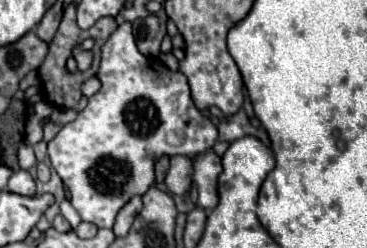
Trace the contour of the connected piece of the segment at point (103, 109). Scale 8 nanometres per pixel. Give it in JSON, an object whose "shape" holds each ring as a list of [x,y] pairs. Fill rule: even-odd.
{"shape":[[[130,22],[120,24],[120,26],[116,28],[116,32],[104,42],[102,54],[100,54],[100,66],[98,66],[98,74],[96,74],[96,76],[98,76],[98,80],[102,82],[100,90],[98,90],[94,96],[88,98],[88,106],[86,106],[82,112],[78,112],[78,118],[76,118],[76,120],[70,122],[70,124],[66,124],[66,126],[56,134],[56,138],[54,138],[52,142],[48,142],[48,156],[50,156],[50,162],[52,162],[54,170],[58,172],[58,176],[62,178],[62,182],[66,184],[66,188],[68,188],[68,192],[70,192],[70,202],[72,202],[72,206],[78,210],[80,218],[86,220],[86,222],[96,224],[98,228],[112,228],[118,210],[120,210],[122,206],[126,206],[134,196],[144,196],[144,194],[148,192],[148,188],[154,184],[154,164],[156,164],[156,158],[160,158],[162,154],[170,154],[170,156],[172,156],[172,154],[182,154],[182,156],[190,156],[190,158],[192,158],[192,156],[198,154],[198,152],[206,152],[206,150],[210,150],[210,148],[214,146],[214,142],[218,140],[218,130],[216,130],[216,126],[212,124],[212,120],[210,120],[208,116],[204,116],[204,114],[196,108],[196,104],[194,104],[194,100],[192,100],[192,94],[190,94],[190,86],[188,86],[186,76],[184,76],[182,72],[172,72],[166,64],[162,64],[162,60],[148,58],[148,56],[144,56],[144,54],[138,50],[138,46],[136,46],[136,42],[134,42],[134,36],[132,36],[132,24],[130,24]]]}

